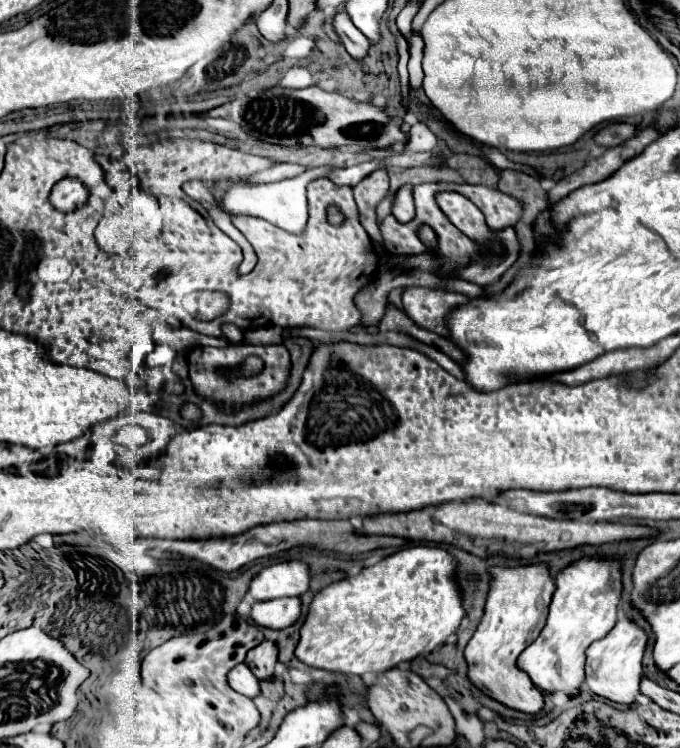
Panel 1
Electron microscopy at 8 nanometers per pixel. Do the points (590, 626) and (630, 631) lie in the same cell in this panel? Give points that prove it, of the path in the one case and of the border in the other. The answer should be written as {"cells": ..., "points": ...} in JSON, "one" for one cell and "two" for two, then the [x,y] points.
{"cells":"two","points":[[583,688],[585,681],[585,659],[587,659],[586,650],[596,640],[604,638],[619,620]]}

